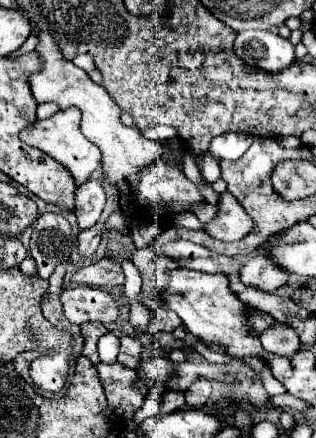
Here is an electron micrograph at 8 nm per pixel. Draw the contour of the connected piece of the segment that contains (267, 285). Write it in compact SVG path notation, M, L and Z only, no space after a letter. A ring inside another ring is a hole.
M262 254L250 258L240 270L240 278L244 284L254 284L264 292L278 290L288 282L288 276L288 272L282 272L282 268L274 268L274 264L270 264L270 260L266 260L266 256Z

